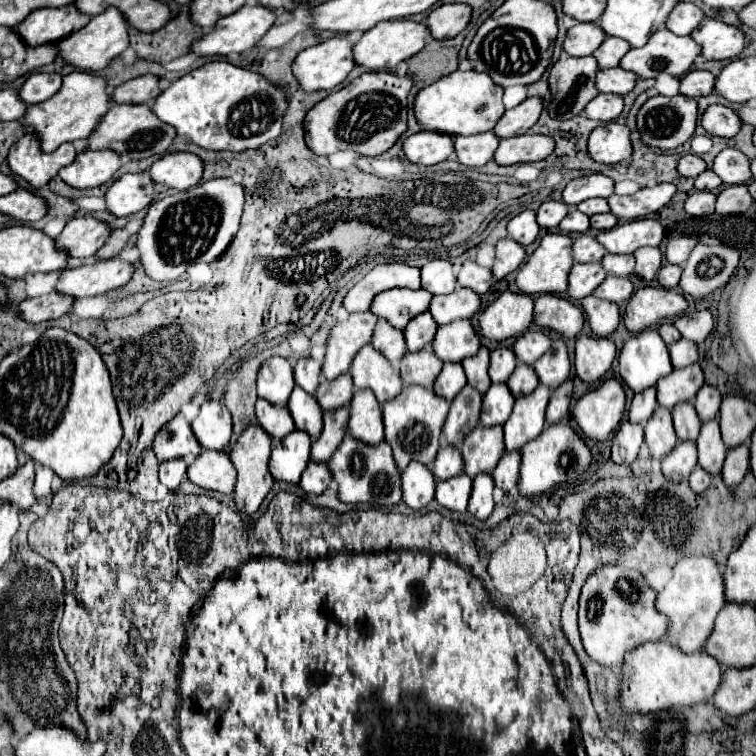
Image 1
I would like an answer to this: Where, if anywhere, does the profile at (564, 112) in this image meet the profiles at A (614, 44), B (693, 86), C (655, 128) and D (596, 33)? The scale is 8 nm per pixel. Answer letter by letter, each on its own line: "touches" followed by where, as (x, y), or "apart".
A: touches (595, 60)
B: apart
C: apart
D: touches (578, 56)

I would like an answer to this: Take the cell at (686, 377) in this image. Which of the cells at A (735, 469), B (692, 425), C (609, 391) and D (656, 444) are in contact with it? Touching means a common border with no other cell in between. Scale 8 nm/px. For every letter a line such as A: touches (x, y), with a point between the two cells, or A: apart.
A: apart
B: touches (681, 403)
C: apart
D: touches (663, 407)

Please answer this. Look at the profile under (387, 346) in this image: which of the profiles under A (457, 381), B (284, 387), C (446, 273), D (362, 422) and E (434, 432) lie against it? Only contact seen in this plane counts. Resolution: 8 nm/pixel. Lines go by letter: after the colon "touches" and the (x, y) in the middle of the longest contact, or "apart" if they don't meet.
A: apart
B: apart
C: apart
D: apart
E: apart

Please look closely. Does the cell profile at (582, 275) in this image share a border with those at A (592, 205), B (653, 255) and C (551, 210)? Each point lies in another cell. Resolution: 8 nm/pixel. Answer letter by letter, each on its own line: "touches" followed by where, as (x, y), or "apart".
A: apart
B: apart
C: apart

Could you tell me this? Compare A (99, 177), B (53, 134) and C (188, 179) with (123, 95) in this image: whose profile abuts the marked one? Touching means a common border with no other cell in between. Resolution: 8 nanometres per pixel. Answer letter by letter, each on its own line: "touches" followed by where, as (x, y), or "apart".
A: apart
B: touches (109, 96)
C: apart

